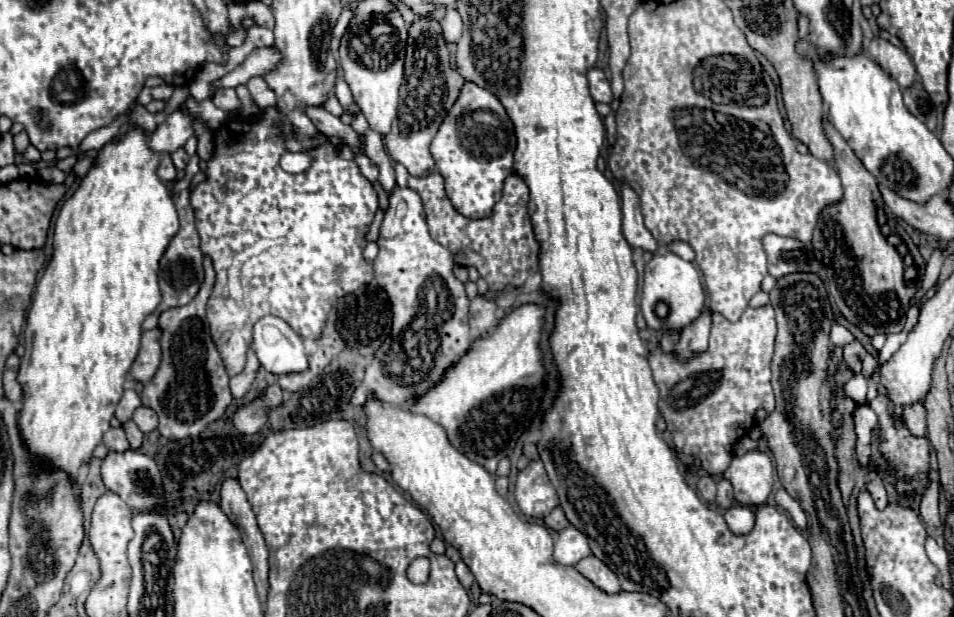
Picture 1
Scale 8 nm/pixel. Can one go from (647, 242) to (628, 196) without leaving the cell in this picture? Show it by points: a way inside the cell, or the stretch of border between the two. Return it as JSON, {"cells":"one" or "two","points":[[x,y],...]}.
{"cells":"one","points":[[634,241]]}

